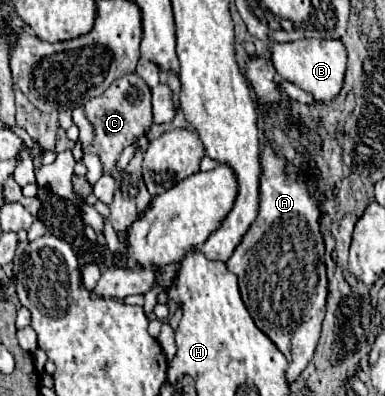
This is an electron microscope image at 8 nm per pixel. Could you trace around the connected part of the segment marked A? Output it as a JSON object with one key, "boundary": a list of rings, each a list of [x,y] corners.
{"boundary":[[[268,146],[262,148],[260,156],[262,164],[262,180],[260,180],[260,212],[238,248],[234,250],[232,258],[226,262],[226,268],[236,274],[238,288],[242,294],[242,300],[254,320],[254,324],[278,346],[278,350],[288,358],[290,366],[286,370],[288,380],[296,380],[302,370],[308,366],[308,362],[314,356],[318,338],[320,338],[320,326],[326,312],[326,294],[328,294],[328,278],[326,278],[326,266],[324,266],[324,240],[320,238],[320,192],[312,190],[314,186],[304,184],[302,178],[284,178],[284,162],[268,150]]]}

